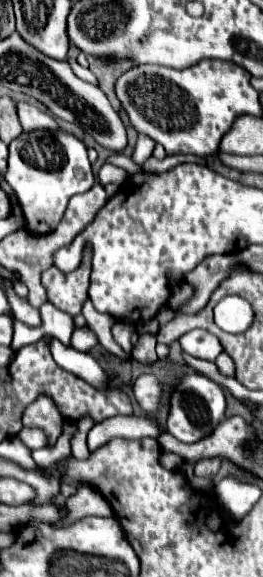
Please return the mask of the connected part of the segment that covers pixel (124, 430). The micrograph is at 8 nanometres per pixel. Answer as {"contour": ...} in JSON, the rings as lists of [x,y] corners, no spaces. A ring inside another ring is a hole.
{"contour":[[[116,415],[116,417],[110,417],[110,419],[104,419],[104,421],[96,423],[88,431],[88,449],[94,451],[114,437],[142,439],[142,437],[158,437],[158,435],[160,435],[158,423],[150,417]]]}

